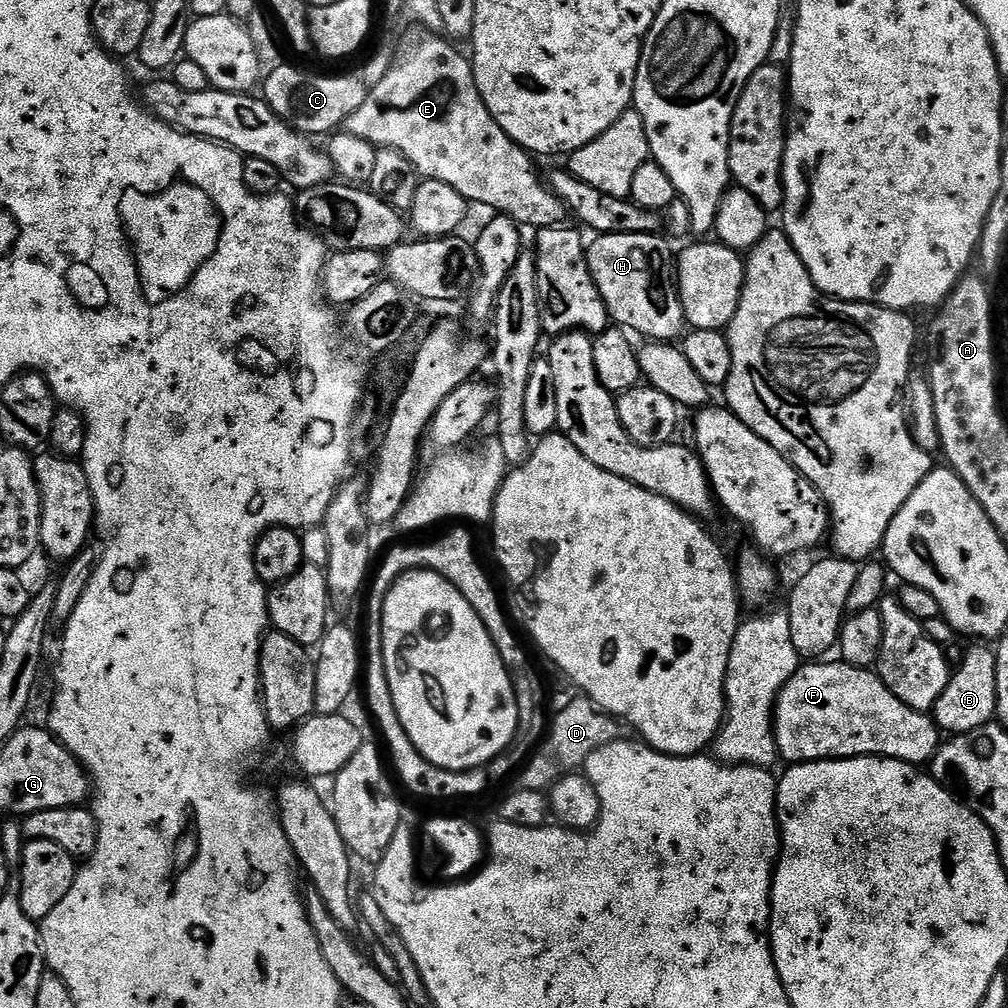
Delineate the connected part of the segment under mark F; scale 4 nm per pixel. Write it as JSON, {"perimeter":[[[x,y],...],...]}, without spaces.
{"perimeter":[[[808,662],[801,666],[790,678],[790,682],[786,682],[786,686],[781,690],[780,696],[776,700],[774,727],[776,729],[778,756],[781,761],[788,760],[787,763],[789,765],[794,765],[809,764],[812,760],[835,760],[849,756],[888,756],[891,760],[901,760],[907,764],[924,766],[935,757],[936,751],[940,749],[942,743],[942,733],[940,729],[937,728],[935,719],[933,719],[929,713],[919,712],[910,706],[906,706],[906,702],[902,702],[898,699],[898,697],[880,681],[880,677],[875,671],[866,668],[855,668],[843,662],[835,662],[836,664],[824,663],[828,662]]]}

